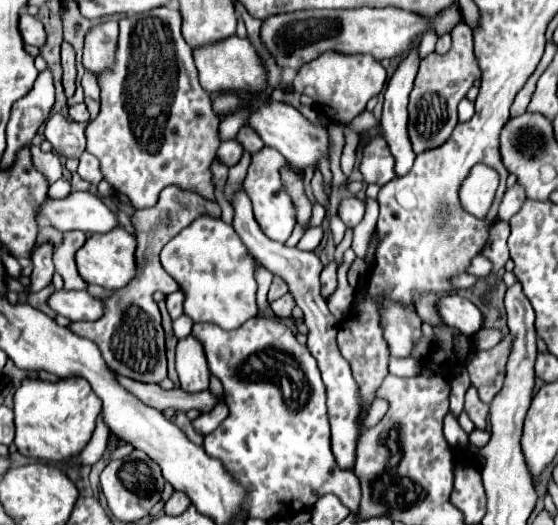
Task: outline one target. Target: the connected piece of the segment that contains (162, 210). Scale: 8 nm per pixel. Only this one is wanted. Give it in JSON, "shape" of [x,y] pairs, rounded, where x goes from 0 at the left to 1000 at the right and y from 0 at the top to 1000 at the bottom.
{"shape":[[[303,354],[292,362],[285,385],[271,400],[242,400],[238,430],[246,442],[246,522],[235,541],[220,552],[206,552],[199,568],[188,571],[188,598],[170,613],[131,613],[124,625],[170,651],[188,682],[188,690],[217,716],[246,728],[289,731],[299,720],[299,682],[296,682],[296,640],[289,625],[289,598],[274,571],[274,556],[289,552],[306,560],[321,552],[321,541],[292,514],[285,499],[289,472],[314,453],[328,434],[335,434],[357,411],[396,415],[396,396],[389,385],[364,385],[353,370],[328,370]]]}

